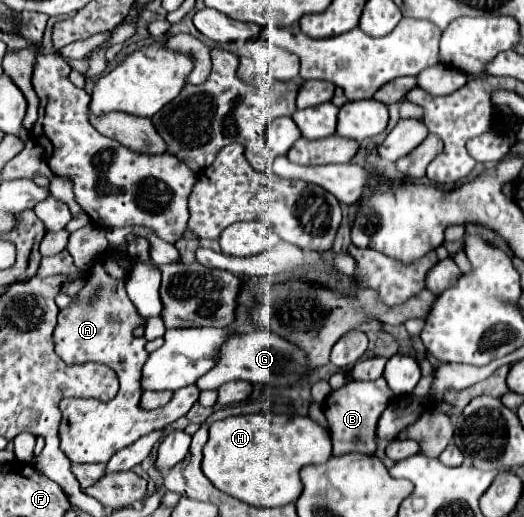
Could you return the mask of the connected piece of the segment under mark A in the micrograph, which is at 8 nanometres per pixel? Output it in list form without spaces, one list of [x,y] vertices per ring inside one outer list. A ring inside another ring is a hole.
[[[104,255],[92,267],[86,287],[78,293],[78,301],[62,309],[58,315],[58,325],[54,331],[56,353],[66,363],[100,361],[112,367],[120,379],[118,395],[106,405],[100,405],[100,401],[94,401],[94,399],[62,399],[60,401],[60,411],[62,411],[62,423],[60,423],[62,445],[60,447],[72,463],[104,463],[116,451],[132,445],[142,435],[162,429],[170,425],[172,421],[176,421],[178,417],[186,415],[190,407],[198,401],[200,391],[196,389],[196,385],[190,385],[174,393],[174,399],[162,409],[156,409],[156,411],[140,409],[140,397],[142,397],[140,359],[146,359],[148,353],[144,349],[146,339],[134,337],[132,331],[146,321],[144,317],[136,313],[136,307],[132,305],[132,301],[128,301],[124,285],[126,285],[124,257]]]

